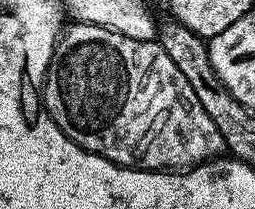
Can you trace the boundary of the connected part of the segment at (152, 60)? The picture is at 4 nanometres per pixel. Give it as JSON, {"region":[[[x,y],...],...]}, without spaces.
{"region":[[[73,22],[57,37],[57,45],[53,51],[53,57],[49,63],[49,69],[45,75],[45,87],[43,89],[43,103],[49,112],[49,117],[63,130],[67,138],[71,138],[80,148],[88,152],[94,152],[105,156],[111,162],[121,164],[125,168],[145,168],[148,172],[167,172],[170,170],[188,170],[196,168],[199,164],[205,164],[209,160],[216,160],[226,151],[223,142],[223,134],[215,130],[215,122],[211,122],[211,114],[203,110],[199,98],[195,98],[195,90],[191,90],[191,82],[183,78],[182,72],[175,67],[175,62],[167,58],[167,50],[157,40],[136,40],[135,38],[123,38],[123,34],[115,34],[103,26]]]}

